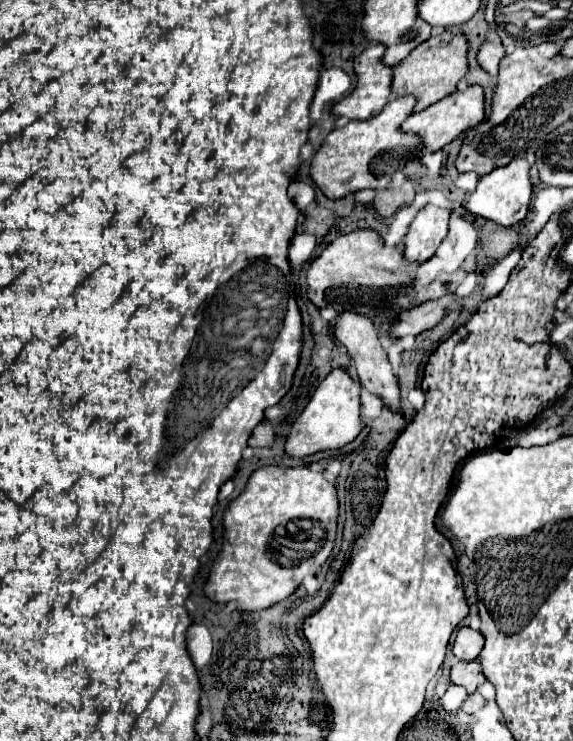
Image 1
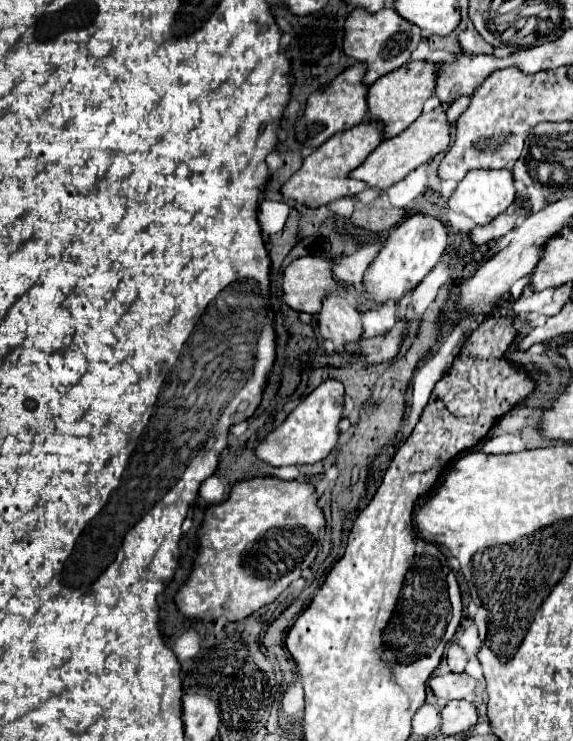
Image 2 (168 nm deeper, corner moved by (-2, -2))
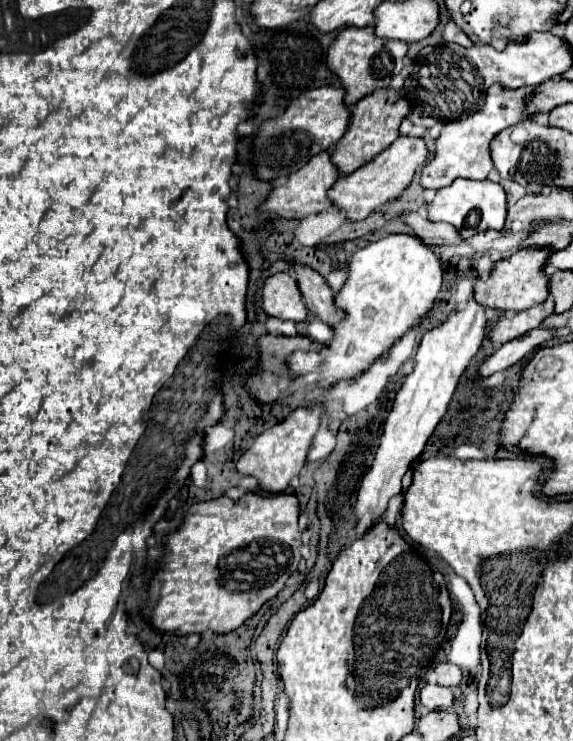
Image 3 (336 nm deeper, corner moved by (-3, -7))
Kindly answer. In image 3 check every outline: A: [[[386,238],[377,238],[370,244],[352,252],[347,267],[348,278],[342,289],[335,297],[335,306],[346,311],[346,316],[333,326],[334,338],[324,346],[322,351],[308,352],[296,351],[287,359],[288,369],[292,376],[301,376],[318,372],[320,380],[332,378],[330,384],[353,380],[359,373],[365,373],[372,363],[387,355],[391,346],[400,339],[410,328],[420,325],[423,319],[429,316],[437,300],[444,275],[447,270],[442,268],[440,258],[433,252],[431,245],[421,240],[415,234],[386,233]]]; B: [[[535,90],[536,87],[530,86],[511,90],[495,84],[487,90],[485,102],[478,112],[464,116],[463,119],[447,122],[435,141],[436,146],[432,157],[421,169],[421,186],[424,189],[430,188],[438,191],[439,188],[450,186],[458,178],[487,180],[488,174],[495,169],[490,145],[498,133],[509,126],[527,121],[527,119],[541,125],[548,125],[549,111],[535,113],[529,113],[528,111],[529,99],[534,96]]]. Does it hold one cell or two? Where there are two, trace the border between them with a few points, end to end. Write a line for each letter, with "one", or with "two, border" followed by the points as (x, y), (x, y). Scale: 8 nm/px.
A: one
B: one

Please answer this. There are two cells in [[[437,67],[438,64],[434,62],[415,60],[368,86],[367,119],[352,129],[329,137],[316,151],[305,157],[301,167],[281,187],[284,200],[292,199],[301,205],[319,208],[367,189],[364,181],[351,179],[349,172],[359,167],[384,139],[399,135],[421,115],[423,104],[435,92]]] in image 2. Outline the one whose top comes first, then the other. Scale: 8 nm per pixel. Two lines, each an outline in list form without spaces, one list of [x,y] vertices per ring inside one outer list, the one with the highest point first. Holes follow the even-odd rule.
[[[417,61],[408,62],[400,69],[387,73],[376,83],[368,86],[367,91],[367,120],[379,122],[382,125],[384,139],[402,133],[413,120],[424,111],[423,104],[434,95],[436,87],[436,70],[438,64],[434,62]]]
[[[367,119],[352,129],[329,137],[320,147],[316,148],[316,151],[305,157],[301,167],[283,183],[281,193],[284,200],[292,199],[301,205],[319,208],[337,199],[357,195],[367,189],[368,185],[364,181],[351,179],[349,172],[359,167],[383,141],[382,125]]]

